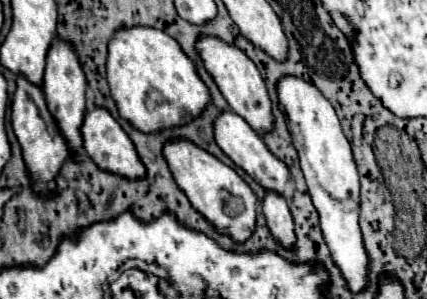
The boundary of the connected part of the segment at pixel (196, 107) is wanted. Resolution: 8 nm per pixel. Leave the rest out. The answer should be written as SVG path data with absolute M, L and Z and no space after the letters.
M131 27L119 29L111 43L109 43L109 57L107 57L107 83L111 89L111 97L117 103L119 115L129 121L141 133L157 133L165 123L173 123L173 117L181 117L181 107L185 107L191 115L201 115L211 101L207 85L201 81L195 63L187 57L181 45L153 27Z

